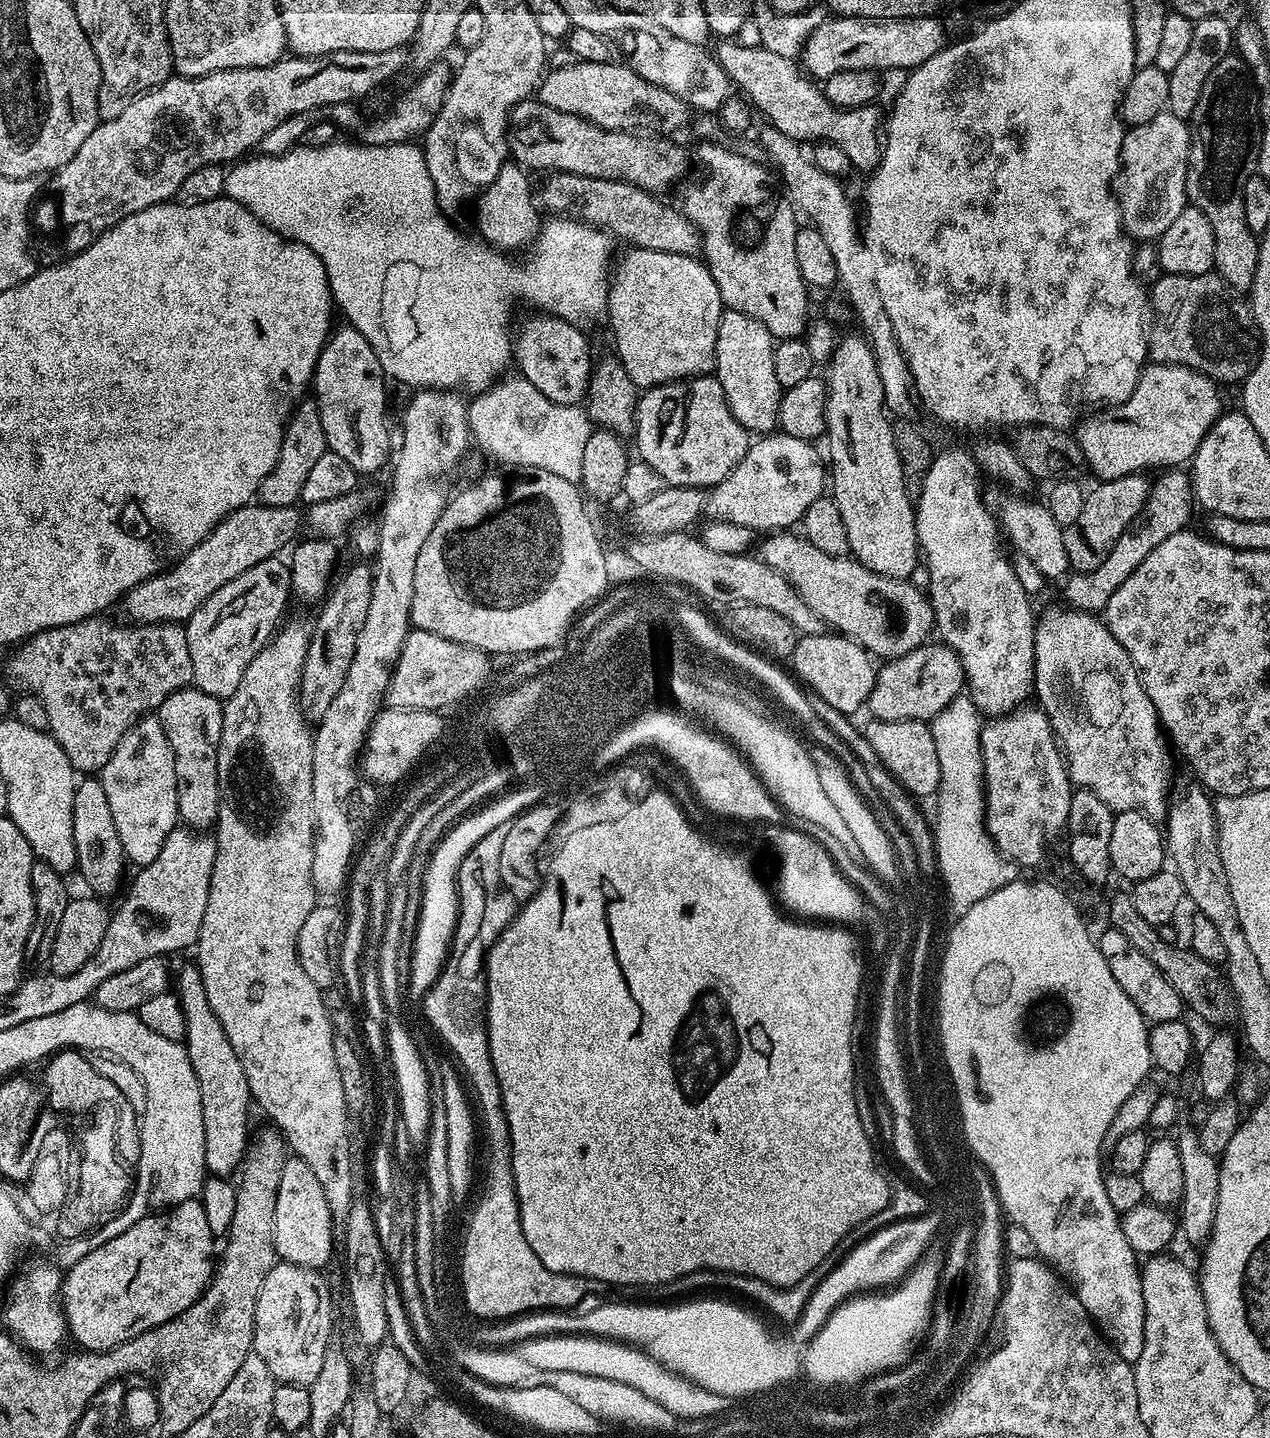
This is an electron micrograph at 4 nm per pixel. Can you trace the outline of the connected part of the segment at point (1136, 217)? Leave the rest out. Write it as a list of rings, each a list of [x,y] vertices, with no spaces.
[[[1167,110],[1160,112],[1158,118],[1131,125],[1125,131],[1120,151],[1120,168],[1112,182],[1112,191],[1120,207],[1122,226],[1133,241],[1159,241],[1161,234],[1174,226],[1174,218],[1178,218],[1178,214],[1182,214],[1182,210],[1189,207],[1186,174],[1191,149],[1192,129],[1189,121],[1178,118]]]

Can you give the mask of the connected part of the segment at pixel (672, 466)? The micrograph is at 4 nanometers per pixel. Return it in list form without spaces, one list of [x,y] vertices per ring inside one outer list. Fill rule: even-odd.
[[[709,374],[707,376],[693,376],[691,380],[677,382],[674,384],[659,384],[656,388],[645,391],[642,399],[636,406],[636,430],[634,433],[634,441],[636,440],[636,448],[639,455],[648,464],[654,466],[654,470],[658,470],[662,474],[662,478],[673,488],[702,488],[711,490],[716,485],[721,484],[722,481],[730,474],[730,470],[734,470],[734,466],[738,466],[740,457],[748,452],[748,445],[750,443],[749,433],[741,429],[738,418],[732,416],[732,411],[726,407],[724,403],[724,395],[722,394],[722,386],[716,382],[715,375]]]

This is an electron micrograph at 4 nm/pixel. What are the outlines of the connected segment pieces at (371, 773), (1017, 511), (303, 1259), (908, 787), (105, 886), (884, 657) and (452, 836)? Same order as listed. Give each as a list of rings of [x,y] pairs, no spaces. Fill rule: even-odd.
[[[381,707],[376,719],[368,728],[368,738],[364,741],[362,772],[373,785],[396,784],[412,767],[419,765],[429,751],[428,748],[444,732],[444,720],[439,711],[430,708],[390,708]]]
[[[996,488],[990,489],[989,492],[987,489],[983,493],[983,498],[995,516],[996,523],[1000,525],[1001,533],[1006,537],[1007,543],[1009,545],[1012,543],[1019,555],[1030,558],[1030,562],[1034,562],[1034,566],[1038,566],[1038,570],[1042,570],[1042,574],[1049,581],[1056,579],[1059,581],[1067,577],[1070,569],[1066,558],[1064,529],[1058,522],[1054,522],[1050,510],[1043,503],[1035,504],[1027,495],[1015,495],[1008,490]]]
[[[295,1158],[285,1159],[282,1166],[282,1182],[278,1182],[278,1206],[274,1206],[274,1238],[276,1239],[277,1257],[285,1264],[297,1264],[303,1268],[324,1270],[324,1267],[328,1264],[328,1259],[332,1256],[332,1231],[334,1231],[334,1225],[330,1214],[330,1206],[326,1206],[326,1194],[322,1194],[322,1186],[318,1183],[314,1170],[310,1170],[310,1166],[306,1166],[306,1162],[301,1160]]]
[[[869,719],[862,731],[871,749],[878,754],[884,769],[913,797],[935,797],[940,790],[940,767],[938,766],[938,746],[934,746],[931,727],[922,720],[878,720]]]
[[[84,778],[74,790],[74,850],[76,851],[75,871],[88,883],[87,891],[100,898],[109,898],[125,883],[124,864],[126,857],[122,850],[122,838],[114,827],[114,818],[110,814],[110,802],[106,802],[106,790],[98,778]]]
[[[780,530],[775,534],[768,534],[763,537],[764,545],[761,546],[760,552],[758,551],[759,559],[764,560],[766,566],[773,568],[778,574],[782,574],[790,582],[790,586],[794,586],[794,590],[798,590],[798,594],[802,598],[802,602],[806,602],[806,606],[810,606],[810,610],[814,615],[824,623],[829,629],[835,630],[839,635],[846,636],[848,639],[853,640],[855,644],[861,644],[869,654],[873,657],[879,658],[881,661],[887,662],[898,658],[902,654],[910,654],[910,650],[921,648],[923,644],[929,643],[930,637],[933,635],[936,627],[936,615],[932,609],[932,601],[921,589],[915,588],[912,585],[911,579],[899,580],[898,578],[890,578],[878,574],[874,570],[870,570],[866,566],[862,566],[854,558],[848,556],[831,556],[830,554],[822,554],[822,550],[818,550],[815,546],[810,546],[810,542],[804,539],[803,535],[795,534],[788,530]]]
[[[522,786],[507,794],[497,795],[491,802],[477,807],[459,819],[433,850],[428,868],[425,870],[424,896],[421,898],[420,920],[417,922],[416,940],[413,942],[412,973],[408,988],[413,997],[420,998],[427,994],[444,970],[445,960],[452,947],[452,936],[455,934],[458,915],[457,880],[463,859],[486,834],[531,809],[532,796],[536,796],[536,792],[525,792]],[[492,802],[493,804],[490,804]]]

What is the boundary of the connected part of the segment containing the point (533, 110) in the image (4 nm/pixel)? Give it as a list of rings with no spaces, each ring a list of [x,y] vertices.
[[[529,98],[523,100],[518,106],[514,106],[512,113],[508,115],[508,150],[511,159],[515,163],[519,164],[521,168],[525,170],[533,170],[532,168],[537,168],[538,171],[544,172],[543,174],[551,174],[553,172],[569,172],[570,174],[582,174],[586,178],[606,178],[607,180],[621,180],[627,184],[633,184],[638,186],[642,190],[651,192],[653,194],[664,194],[671,184],[676,184],[684,175],[688,172],[688,164],[690,168],[690,156],[683,152],[678,145],[675,144],[675,139],[672,138],[661,138],[656,134],[637,134],[635,132],[619,132],[618,130],[606,130],[602,126],[598,126],[594,122],[589,120],[583,120],[578,118],[574,114],[566,114],[562,110],[554,110],[550,106],[543,104],[539,98]]]

